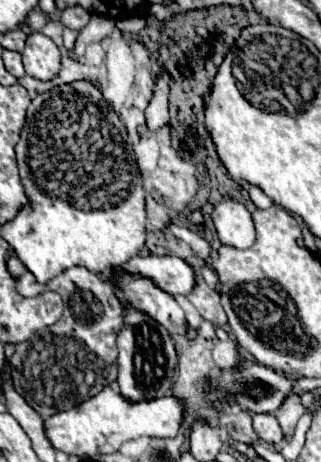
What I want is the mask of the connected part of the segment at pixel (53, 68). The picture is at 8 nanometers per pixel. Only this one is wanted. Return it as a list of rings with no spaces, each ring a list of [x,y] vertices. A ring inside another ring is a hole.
[[[34,32],[26,40],[22,62],[28,76],[48,82],[60,72],[60,50],[48,36]]]

